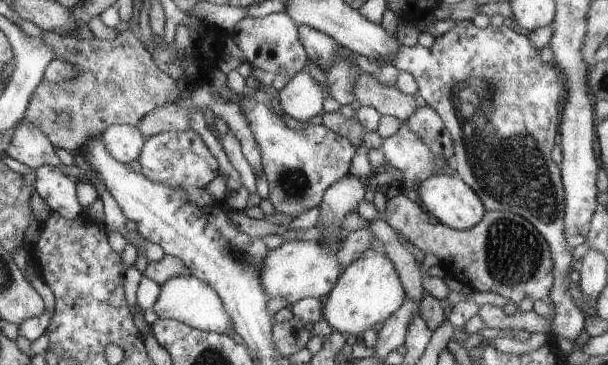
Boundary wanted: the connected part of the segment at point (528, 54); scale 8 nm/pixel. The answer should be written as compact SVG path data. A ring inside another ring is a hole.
M459 20L448 33L441 37L436 37L434 45L429 49L417 44L414 47L400 46L398 53L394 55L392 63L401 71L410 72L416 79L418 87L417 96L422 97L423 101L426 101L427 105L430 105L432 109L440 115L443 123L448 129L452 140L454 141L454 155L453 159L456 160L457 175L466 181L466 185L470 185L470 188L478 195L482 205L486 211L492 212L507 212L517 214L524 217L541 235L542 238L548 243L550 247L551 257L554 263L554 287L550 291L548 301L553 304L556 313L550 320L555 335L561 335L564 339L570 339L570 341L576 341L577 336L584 330L584 323L586 323L582 311L576 309L572 303L572 295L568 291L568 273L571 272L570 264L572 264L573 251L568 249L566 241L564 241L564 189L562 185L561 174L559 171L559 165L556 165L551 157L551 151L554 145L556 145L556 135L560 131L560 119L562 117L562 109L566 103L566 97L568 97L568 89L566 89L566 79L562 75L562 71L558 65L554 62L544 62L541 59L540 49L536 49L525 32L521 32L518 28L508 28L504 25L501 27L493 27L491 24L486 29L478 29L476 25L471 21Z

